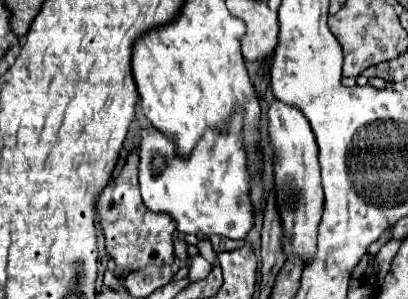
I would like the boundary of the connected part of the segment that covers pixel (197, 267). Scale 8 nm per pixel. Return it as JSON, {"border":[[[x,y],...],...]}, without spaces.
{"border":[[[196,256],[196,258],[190,258],[190,280],[192,282],[196,282],[196,280],[200,280],[200,278],[206,278],[208,276],[208,272],[210,272],[210,264],[202,258],[202,256]]]}

